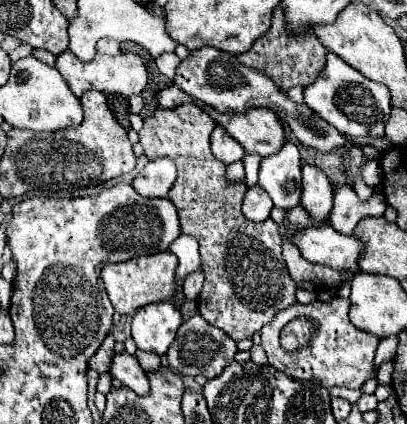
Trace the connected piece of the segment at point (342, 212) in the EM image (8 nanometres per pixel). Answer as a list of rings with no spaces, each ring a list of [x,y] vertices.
[[[342,185],[334,191],[334,207],[330,213],[330,225],[342,233],[352,235],[360,219],[372,215],[378,217],[386,209],[386,201],[378,195],[372,195],[368,201],[360,201],[350,185]]]

